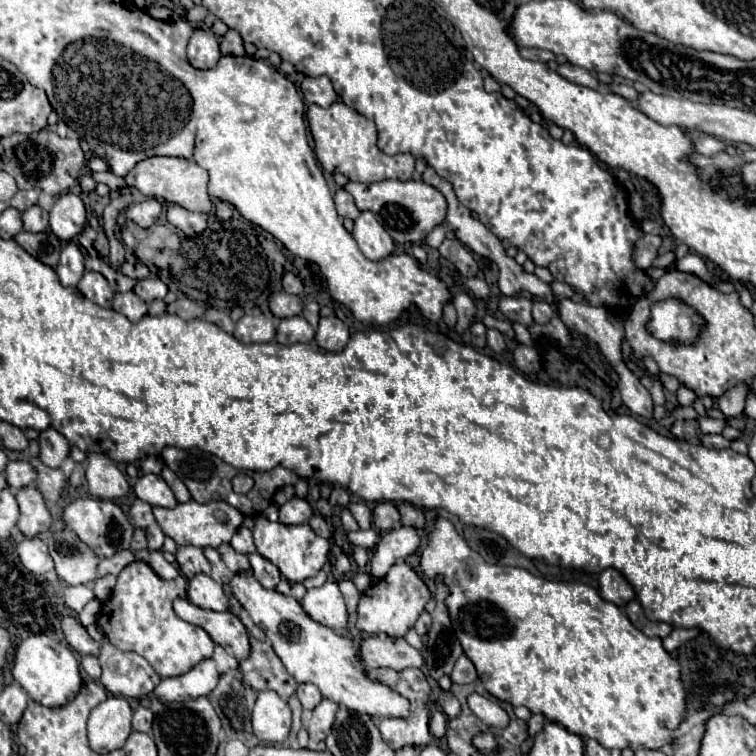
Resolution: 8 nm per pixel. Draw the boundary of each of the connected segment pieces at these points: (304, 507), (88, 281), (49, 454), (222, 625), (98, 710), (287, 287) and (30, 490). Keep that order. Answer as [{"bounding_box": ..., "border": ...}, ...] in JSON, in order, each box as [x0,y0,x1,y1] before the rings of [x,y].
[{"bounding_box":[280,497,314,525],"border":[[[294,497],[280,507],[280,523],[284,523],[284,525],[308,523],[308,519],[312,515],[314,515],[314,511],[312,511],[310,503],[306,499],[300,499],[300,497]]]},{"bounding_box":[78,273,114,307],"border":[[[86,273],[80,283],[78,283],[78,291],[88,297],[90,301],[98,303],[100,307],[110,307],[112,305],[112,297],[114,297],[114,291],[110,289],[108,281],[104,275],[100,273]]]},{"bounding_box":[38,429,70,467],"border":[[[44,429],[38,437],[38,443],[40,443],[40,461],[48,467],[60,467],[60,463],[70,453],[68,439],[56,429]]]},{"bounding_box":[174,599,250,659],"border":[[[176,599],[174,611],[180,619],[202,627],[216,645],[224,647],[232,657],[246,659],[250,651],[250,641],[246,627],[238,617],[230,611],[218,613],[218,611],[206,611],[196,605],[192,605],[188,599]]]},{"bounding_box":[88,695,132,753],"border":[[[110,695],[92,709],[88,719],[88,741],[96,753],[122,749],[132,733],[132,709],[124,697]]]},{"bounding_box":[282,273,302,295],"border":[[[284,273],[282,285],[284,285],[284,291],[286,293],[294,293],[294,295],[300,295],[302,293],[302,281],[294,273]]]},{"bounding_box":[16,485,52,537],"border":[[[34,485],[20,489],[16,493],[16,501],[20,505],[18,527],[26,537],[36,537],[52,525],[52,515],[44,503],[44,497]]]}]

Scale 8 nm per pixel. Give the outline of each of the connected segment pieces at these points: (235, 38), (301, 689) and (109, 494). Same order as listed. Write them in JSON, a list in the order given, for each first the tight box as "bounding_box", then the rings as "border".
[{"bounding_box":[220,31,246,55],"border":[[[228,31],[222,37],[220,49],[222,49],[222,55],[246,55],[244,43],[242,43],[242,39],[240,39],[240,35],[236,31]]]},{"bounding_box":[296,683,322,709],"border":[[[302,683],[302,685],[298,685],[296,695],[298,695],[298,699],[300,699],[300,703],[302,703],[304,709],[314,709],[314,707],[322,701],[320,689],[318,689],[316,685],[312,685],[312,683]]]},{"bounding_box":[86,453,128,499],"border":[[[88,453],[86,479],[90,495],[98,499],[118,499],[128,493],[126,477],[104,453]]]}]

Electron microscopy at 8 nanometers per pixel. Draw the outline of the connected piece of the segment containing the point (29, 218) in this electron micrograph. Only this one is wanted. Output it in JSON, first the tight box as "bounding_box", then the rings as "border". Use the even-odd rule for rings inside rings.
{"bounding_box":[22,205,48,233],"border":[[[32,205],[22,213],[22,221],[24,221],[24,231],[40,233],[48,227],[48,211],[44,211],[38,205]]]}

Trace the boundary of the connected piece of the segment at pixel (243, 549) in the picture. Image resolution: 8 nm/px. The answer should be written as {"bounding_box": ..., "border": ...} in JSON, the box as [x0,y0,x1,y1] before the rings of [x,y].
{"bounding_box":[230,527,256,555],"border":[[[240,527],[240,529],[236,531],[236,535],[232,537],[230,545],[232,545],[232,547],[238,551],[238,553],[246,553],[246,555],[256,551],[254,541],[252,541],[252,531],[250,531],[248,527]]]}

